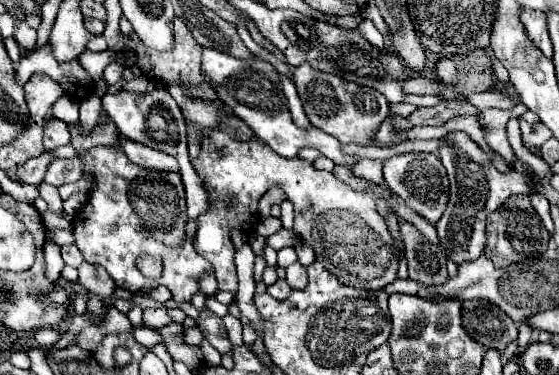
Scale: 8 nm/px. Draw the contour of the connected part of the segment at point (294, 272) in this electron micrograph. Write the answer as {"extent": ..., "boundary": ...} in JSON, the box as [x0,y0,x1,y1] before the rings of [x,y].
{"extent":[287,261,307,289],"boundary":[[[297,261],[297,263],[293,263],[293,265],[289,265],[287,269],[287,283],[293,287],[293,289],[301,289],[301,287],[305,287],[305,283],[307,283],[307,271],[305,271],[305,267]]]}

